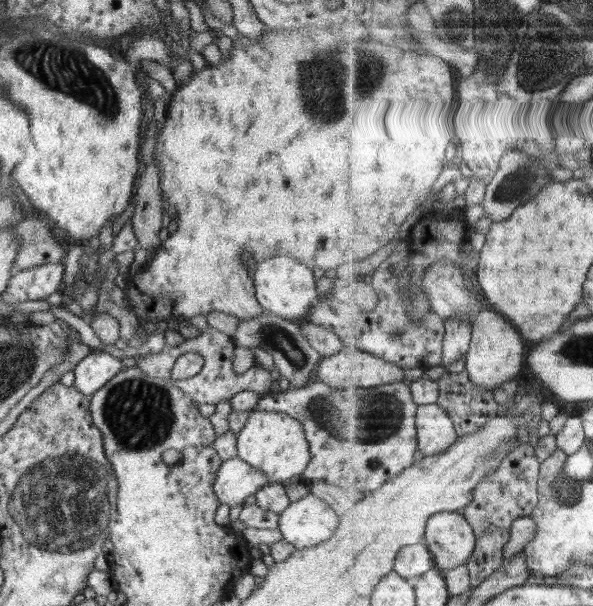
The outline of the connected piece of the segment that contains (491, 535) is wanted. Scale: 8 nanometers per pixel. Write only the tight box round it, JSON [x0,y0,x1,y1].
[465,440,543,589]

